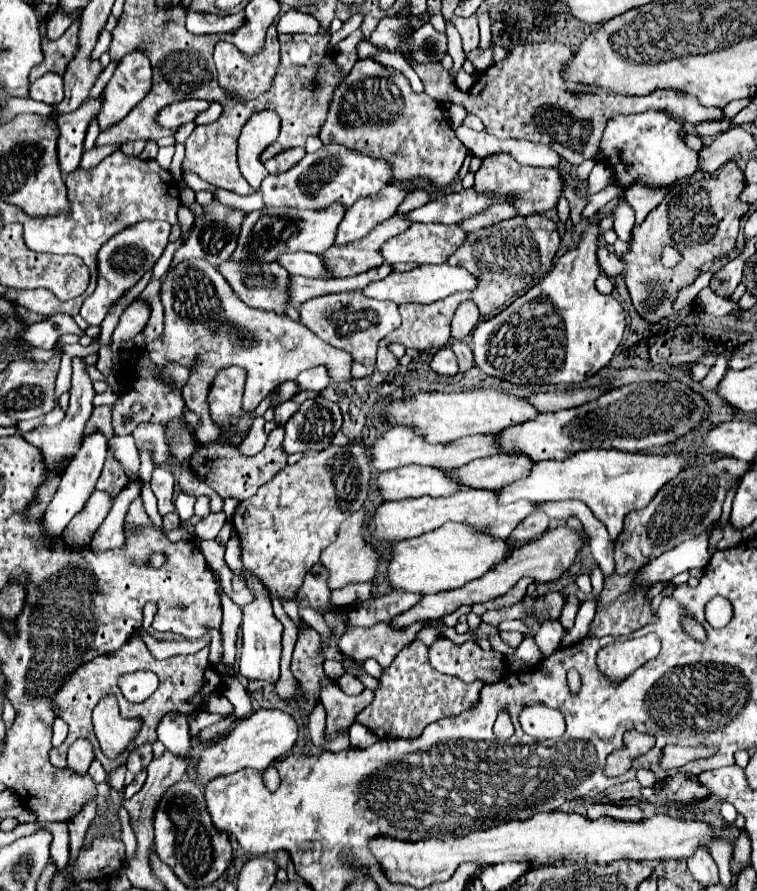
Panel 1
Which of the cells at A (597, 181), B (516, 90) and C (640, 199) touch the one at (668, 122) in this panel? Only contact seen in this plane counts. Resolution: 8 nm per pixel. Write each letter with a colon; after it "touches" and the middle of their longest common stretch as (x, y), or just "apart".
A: touches (610, 167)
B: touches (637, 113)
C: touches (647, 185)

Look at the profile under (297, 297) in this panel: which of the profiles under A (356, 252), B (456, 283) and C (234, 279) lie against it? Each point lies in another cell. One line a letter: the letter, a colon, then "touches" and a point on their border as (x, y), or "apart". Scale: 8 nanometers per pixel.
A: touches (357, 274)
B: touches (377, 281)
C: touches (290, 289)

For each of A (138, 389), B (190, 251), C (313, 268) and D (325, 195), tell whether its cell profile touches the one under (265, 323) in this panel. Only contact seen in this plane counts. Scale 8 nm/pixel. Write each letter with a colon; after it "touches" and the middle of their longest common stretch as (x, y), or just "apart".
A: touches (175, 362)
B: touches (206, 261)
C: apart
D: apart

